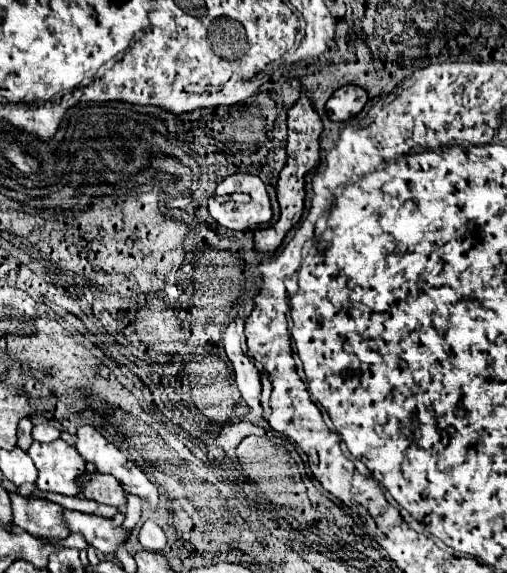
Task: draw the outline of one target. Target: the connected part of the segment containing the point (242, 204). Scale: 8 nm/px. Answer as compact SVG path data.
M233 174L227 176L209 198L209 214L229 230L255 230L271 220L271 200L265 182L255 174Z

